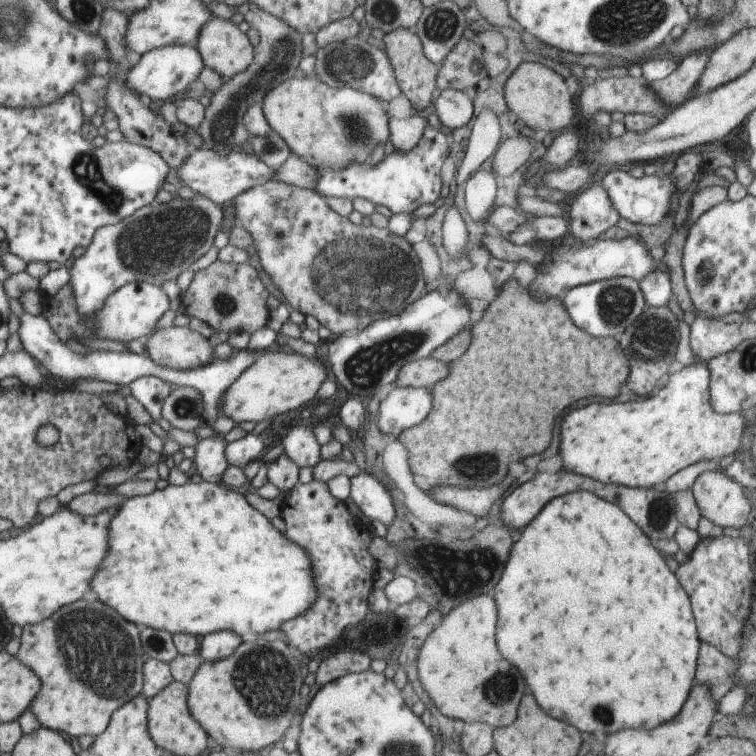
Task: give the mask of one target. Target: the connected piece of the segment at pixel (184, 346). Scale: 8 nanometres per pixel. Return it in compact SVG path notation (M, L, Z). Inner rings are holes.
M189 327L156 329L144 345L147 356L158 366L179 371L205 367L216 356L208 339Z

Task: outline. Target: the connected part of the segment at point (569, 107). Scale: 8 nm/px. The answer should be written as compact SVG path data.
M522 63L507 78L504 92L505 101L514 118L520 118L532 130L550 133L572 126L576 114L573 95L568 91L566 81L551 68L540 63Z

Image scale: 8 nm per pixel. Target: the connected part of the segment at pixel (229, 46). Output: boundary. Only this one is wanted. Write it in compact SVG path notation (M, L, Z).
M215 16L202 28L196 47L205 66L214 69L214 72L224 78L224 81L245 71L253 59L254 48L247 34L242 33L238 25L230 20L223 20Z

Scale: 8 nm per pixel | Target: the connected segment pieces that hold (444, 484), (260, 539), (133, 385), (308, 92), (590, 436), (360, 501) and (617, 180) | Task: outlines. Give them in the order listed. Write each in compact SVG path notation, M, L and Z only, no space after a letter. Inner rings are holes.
M510 278L503 284L500 294L484 311L481 321L472 327L474 336L472 336L470 352L466 352L458 360L453 360L449 364L452 368L450 376L433 386L431 390L432 410L420 424L404 429L399 434L398 440L408 452L411 474L418 488L426 494L434 487L436 490L452 487L480 489L496 485L507 475L506 466L512 460L520 460L522 452L530 456L550 446L550 440L554 440L554 428L558 428L558 420L562 420L562 412L566 412L566 406L570 408L574 402L586 400L588 396L614 398L620 394L620 386L628 380L629 362L618 340L594 338L578 330L576 326L572 326L570 318L564 312L564 305L560 298L550 298L548 302L542 304L542 302L534 302L530 296L533 295L527 288L521 287L516 279ZM516 344L518 344L520 354L514 348ZM540 422L544 422L546 426L542 428ZM464 444L466 448L470 444L470 448L474 450L466 450L462 452L460 458L456 458L460 454L456 452L456 448Z
M188 481L186 484L176 486L168 484L163 490L156 489L148 495L140 495L125 499L121 510L116 512L110 526L110 552L103 563L103 567L97 573L91 583L92 594L90 597L100 599L104 604L110 604L112 608L118 608L126 620L139 624L142 627L152 627L158 630L168 630L173 635L186 633L192 636L206 636L218 631L230 631L236 633L242 641L252 641L256 636L278 630L282 624L289 620L302 616L317 599L317 584L309 554L305 548L286 538L285 534L278 531L270 523L270 519L254 509L246 497L234 489L220 486L220 483Z
M157 376L140 377L129 384L131 393L150 413L154 421L161 416L165 400L172 394L174 386Z
M300 74L274 87L264 97L261 106L271 130L282 137L292 153L316 169L340 170L348 168L352 163L364 165L369 162L374 148L386 144L390 136L389 116L379 98L346 85L331 87Z
M696 360L683 367L680 372L670 375L667 381L646 400L626 404L592 402L566 414L560 430L560 454L564 456L565 468L603 483L645 489L663 487L668 478L699 460L712 460L735 454L744 434L743 413L722 414L712 408L710 373L706 363Z
M361 473L351 478L351 499L374 522L382 522L387 528L394 522L396 510L391 492L372 474Z
M611 170L601 180L603 190L611 200L612 206L618 211L622 218L626 218L632 224L640 225L655 225L668 215L674 213L671 208L671 196L678 195L677 188L671 182L672 179L668 175L658 176L642 176L634 178L627 170Z

